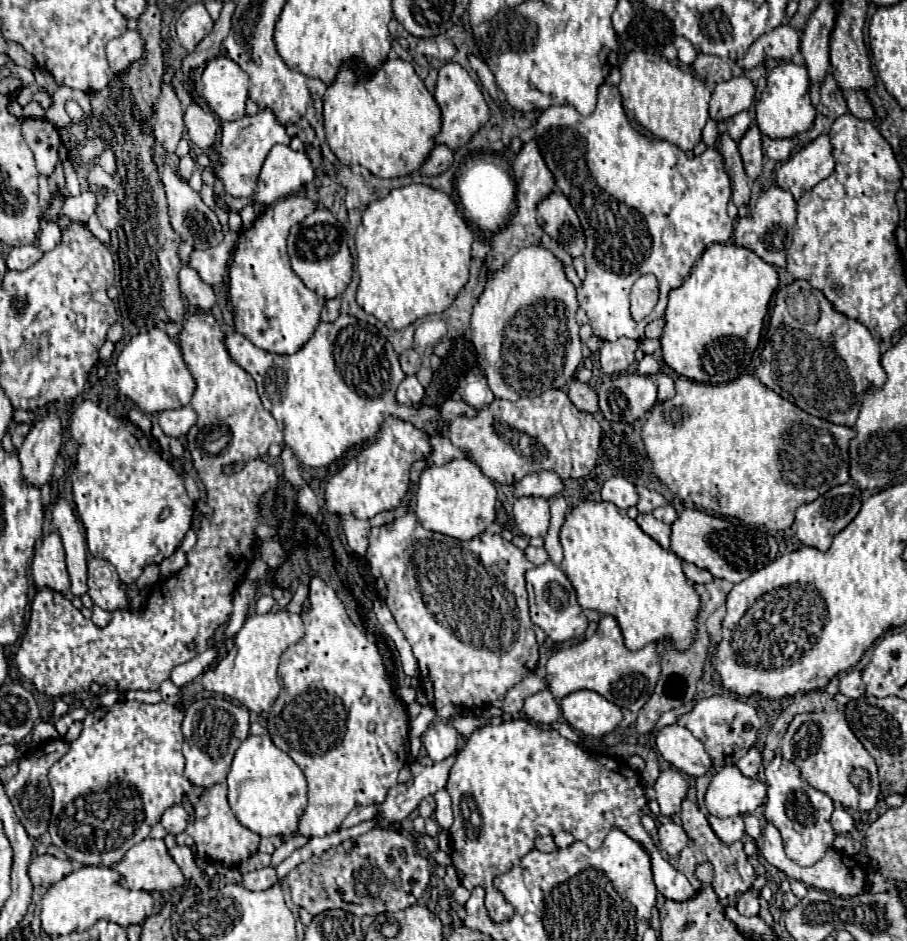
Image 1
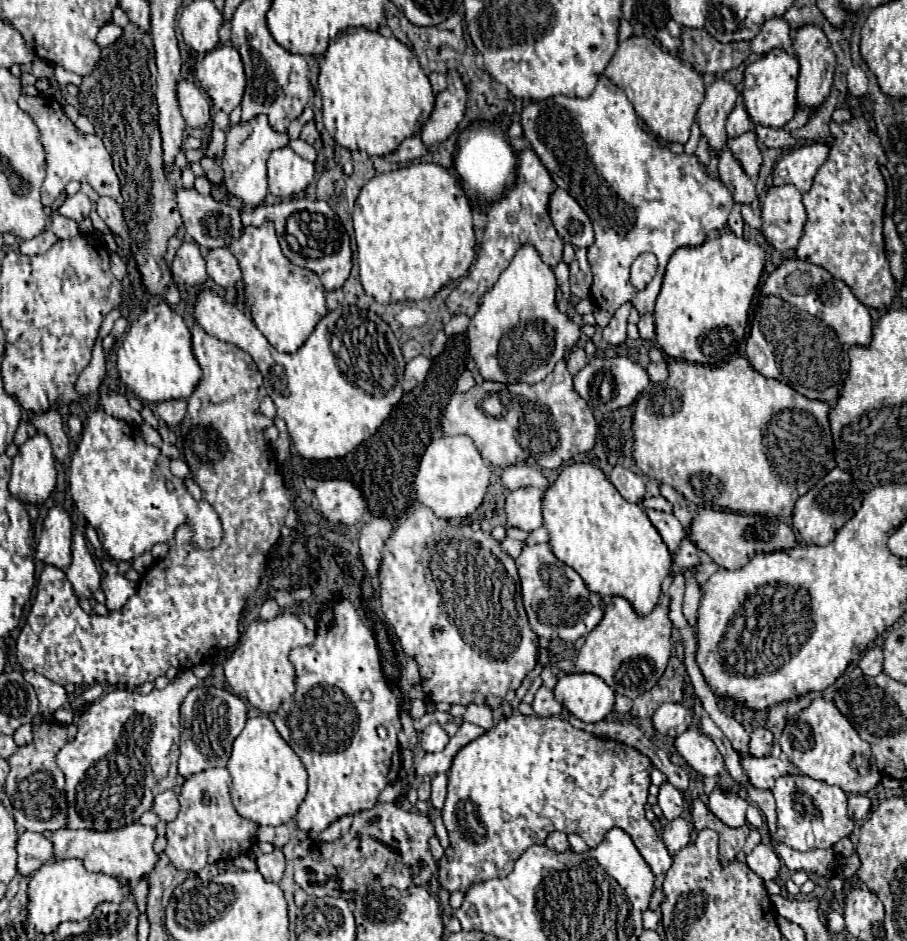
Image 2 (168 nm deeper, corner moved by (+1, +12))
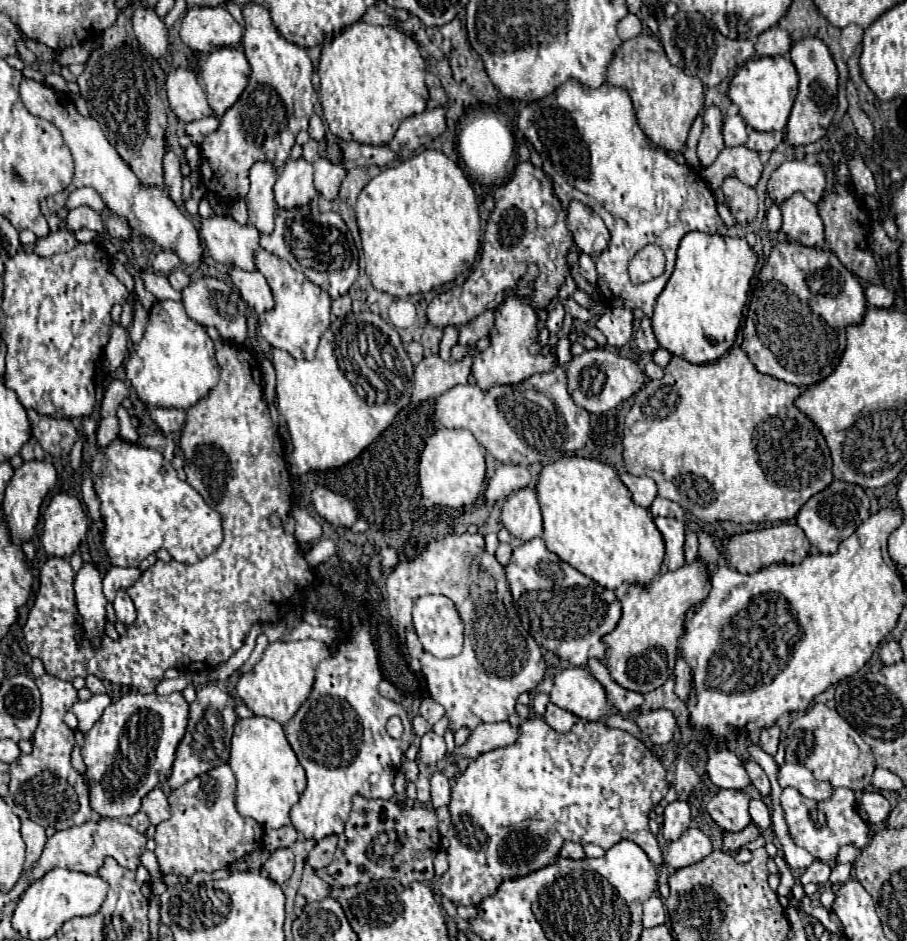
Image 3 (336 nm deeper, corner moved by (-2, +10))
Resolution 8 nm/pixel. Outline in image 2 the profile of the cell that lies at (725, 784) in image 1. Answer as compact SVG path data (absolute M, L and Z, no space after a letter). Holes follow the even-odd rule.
M764 756L764 758L744 758L742 760L744 770L748 772L750 782L756 788L774 788L776 778L780 776L800 776L798 768L788 762L788 760L780 760L780 758L772 758L772 756Z

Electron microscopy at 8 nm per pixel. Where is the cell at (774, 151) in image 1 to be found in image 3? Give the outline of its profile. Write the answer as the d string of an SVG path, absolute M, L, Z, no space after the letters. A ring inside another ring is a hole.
M749 130L749 140L745 146L751 150L757 150L757 152L771 152L777 146L777 142L775 142L773 134L769 134L769 132Z

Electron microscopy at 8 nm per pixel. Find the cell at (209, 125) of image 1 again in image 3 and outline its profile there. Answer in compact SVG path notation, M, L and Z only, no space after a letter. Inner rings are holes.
M177 68L177 70L169 72L165 90L167 90L171 110L183 122L201 120L201 118L213 114L211 106L207 104L203 88L199 86L199 82L191 70Z

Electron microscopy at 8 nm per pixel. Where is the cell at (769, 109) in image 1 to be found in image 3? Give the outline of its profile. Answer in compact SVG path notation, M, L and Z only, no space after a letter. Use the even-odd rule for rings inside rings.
M785 56L773 58L753 58L747 60L729 84L729 98L739 106L739 114L749 128L759 132L779 132L787 126L795 96L797 96L799 76L793 62Z

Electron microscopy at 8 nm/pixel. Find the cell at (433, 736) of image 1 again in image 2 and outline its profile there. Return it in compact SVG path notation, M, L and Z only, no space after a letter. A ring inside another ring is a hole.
M434 722L426 730L420 732L418 742L424 752L440 752L448 744L448 734L444 732L444 728L438 722Z

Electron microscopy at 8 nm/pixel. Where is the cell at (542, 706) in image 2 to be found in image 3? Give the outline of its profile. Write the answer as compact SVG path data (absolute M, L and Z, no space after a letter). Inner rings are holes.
M551 702L547 704L547 710L545 710L543 718L545 718L545 722L547 722L553 730L557 730L557 732L569 732L571 726L579 720L579 718L575 718L571 712L561 710L559 706L555 706L555 704L551 704Z

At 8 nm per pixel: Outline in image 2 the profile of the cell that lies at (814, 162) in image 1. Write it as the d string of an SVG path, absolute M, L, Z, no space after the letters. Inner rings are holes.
M810 144L784 154L772 172L774 186L794 184L802 194L808 192L826 156L828 156L826 144Z

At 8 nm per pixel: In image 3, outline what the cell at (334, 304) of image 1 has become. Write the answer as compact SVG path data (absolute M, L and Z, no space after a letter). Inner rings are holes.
M349 294L332 300L331 312L336 317L344 318L349 310L351 310L351 298L349 298Z

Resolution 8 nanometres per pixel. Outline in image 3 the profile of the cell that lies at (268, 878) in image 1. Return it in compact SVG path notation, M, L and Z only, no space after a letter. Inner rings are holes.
M289 848L275 850L269 856L269 860L263 864L263 870L269 874L271 880L275 880L277 884L283 884L293 872L293 852Z

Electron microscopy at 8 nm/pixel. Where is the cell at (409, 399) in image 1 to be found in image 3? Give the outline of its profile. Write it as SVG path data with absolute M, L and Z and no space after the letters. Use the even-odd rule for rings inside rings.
M439 356L423 358L415 366L415 378L413 378L415 398L427 400L431 396L439 396L441 394L439 388L451 390L457 384L467 384L469 372L471 372L471 358L463 358L455 364L443 362Z

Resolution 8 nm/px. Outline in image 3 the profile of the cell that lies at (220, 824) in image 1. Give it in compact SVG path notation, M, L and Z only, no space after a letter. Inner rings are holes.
M219 766L195 776L169 796L171 818L155 832L155 856L163 872L191 876L193 872L213 872L231 866L245 854L261 848L263 828L253 818L245 818L235 808L235 776L231 768Z

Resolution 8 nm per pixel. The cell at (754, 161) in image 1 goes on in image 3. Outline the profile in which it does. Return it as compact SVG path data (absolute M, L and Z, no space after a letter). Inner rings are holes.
M733 146L721 150L719 158L701 172L701 178L711 190L717 190L725 176L735 176L747 186L757 186L763 172L763 164L755 150L747 146Z

